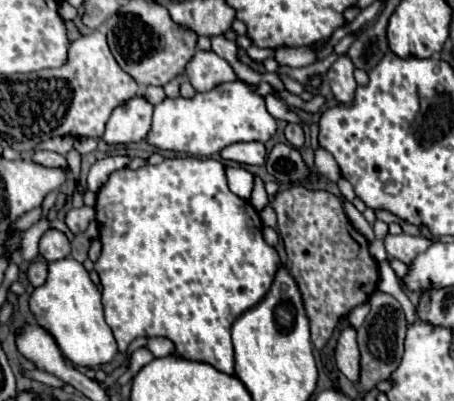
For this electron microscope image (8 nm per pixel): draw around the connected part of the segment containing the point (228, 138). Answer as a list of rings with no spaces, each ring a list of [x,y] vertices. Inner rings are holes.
[[[237,80],[219,84],[209,92],[197,92],[193,98],[165,98],[153,108],[153,126],[145,140],[159,150],[211,156],[235,142],[267,142],[275,130],[277,122],[267,112],[263,96],[255,94],[251,84]]]

